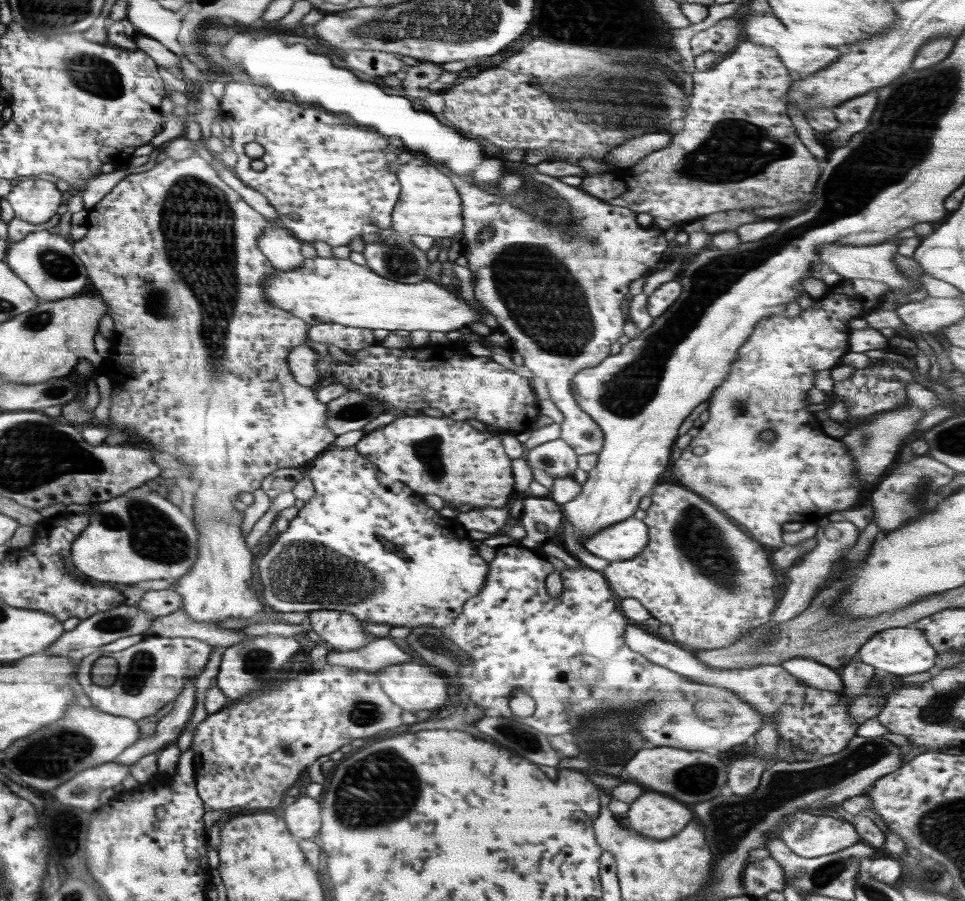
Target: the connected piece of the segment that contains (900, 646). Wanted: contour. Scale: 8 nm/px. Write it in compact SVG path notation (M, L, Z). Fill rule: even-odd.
M909 625L903 628L886 629L876 634L860 648L856 658L874 666L876 671L888 672L901 678L907 675L930 672L935 665L936 655L936 650L928 644L921 630L916 629L914 625Z

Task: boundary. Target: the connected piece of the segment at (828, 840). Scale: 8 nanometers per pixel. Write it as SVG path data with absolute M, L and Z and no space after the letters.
M797 812L784 815L779 837L794 854L803 856L804 858L826 856L861 841L852 823L832 820L831 817L815 816L811 812Z

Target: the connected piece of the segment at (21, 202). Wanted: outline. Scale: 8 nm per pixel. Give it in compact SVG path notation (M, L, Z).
M23 177L14 182L3 203L13 210L16 218L40 224L56 214L62 204L62 194L51 181Z

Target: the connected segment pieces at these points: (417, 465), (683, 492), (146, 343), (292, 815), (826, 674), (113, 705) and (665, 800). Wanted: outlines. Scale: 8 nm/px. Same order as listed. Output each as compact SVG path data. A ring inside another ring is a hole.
M422 412L399 415L390 424L365 433L355 444L355 449L396 481L402 481L408 488L424 495L436 494L452 507L502 508L515 490L510 458L504 454L501 439L452 418L426 416Z
M658 484L655 485L651 494L649 495L652 502L646 511L646 517L643 518L644 524L648 526L648 544L644 547L644 550L640 551L640 554L630 560L621 560L616 562L609 562L604 568L602 574L605 576L607 583L610 584L613 592L616 592L620 598L635 598L642 603L642 606L654 614L653 618L658 618L662 625L668 625L671 628L672 637L674 641L691 650L695 649L715 649L725 647L726 645L738 642L742 640L744 636L750 634L750 630L755 629L758 626L766 625L770 621L770 615L777 608L778 600L776 598L776 574L774 574L774 568L768 560L768 554L766 550L762 548L760 541L756 539L752 540L747 534L740 528L736 528L730 518L726 518L724 512L716 510L712 504L708 504L703 497L695 492L692 492L687 488L680 488L680 486L670 486L670 484Z
M194 155L182 161L174 161L164 158L158 160L156 166L148 172L140 174L129 174L114 187L110 194L106 194L96 206L88 210L87 226L88 233L82 239L75 241L74 251L81 260L83 266L87 267L88 278L91 278L92 288L98 292L105 303L112 304L112 318L114 324L109 326L110 333L115 335L115 341L109 356L105 361L96 366L98 374L104 374L111 380L113 388L119 392L111 398L109 414L110 424L115 431L127 431L129 434L138 434L138 438L147 440L152 448L160 450L163 454L178 456L178 460L184 466L192 468L191 478L199 480L199 488L194 492L193 522L197 528L197 551L198 558L192 568L183 577L175 579L174 587L171 588L182 597L183 610L192 622L202 624L219 625L220 621L226 618L252 618L258 612L265 610L260 599L255 598L251 582L252 573L255 568L257 554L246 545L246 536L242 533L240 525L244 520L243 512L238 511L232 505L232 500L238 497L241 492L256 492L261 487L263 478L273 474L281 468L298 468L308 460L315 459L320 453L332 447L335 434L326 428L325 418L328 413L326 404L318 401L310 387L298 384L290 372L287 356L290 349L300 345L308 345L312 348L312 342L321 342L327 346L333 344L343 351L357 351L378 344L372 333L372 329L354 328L342 324L333 323L331 327L326 324L308 326L301 318L276 308L263 295L263 284L268 275L274 274L276 269L262 254L257 247L257 238L260 233L270 224L268 220L254 208L250 207L240 197L238 192L230 188L208 164L206 158Z
M302 796L284 809L284 820L292 836L315 838L321 829L321 804L315 798Z
M797 656L781 665L802 684L834 692L843 690L840 671L824 666L815 660Z
M145 636L141 642L107 654L91 653L77 662L76 678L92 707L116 716L142 720L160 710L183 691L188 679L204 671L214 646L196 638Z
M658 792L642 794L629 808L622 817L625 825L648 838L676 836L692 820L692 812L684 804Z

